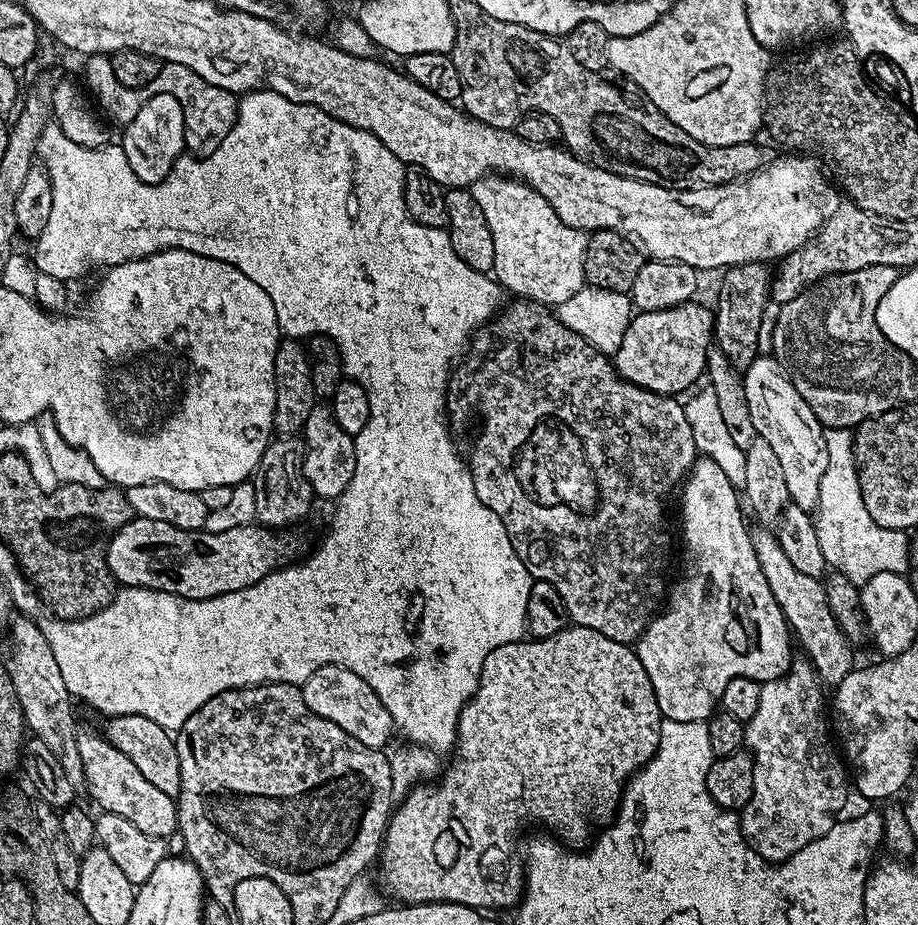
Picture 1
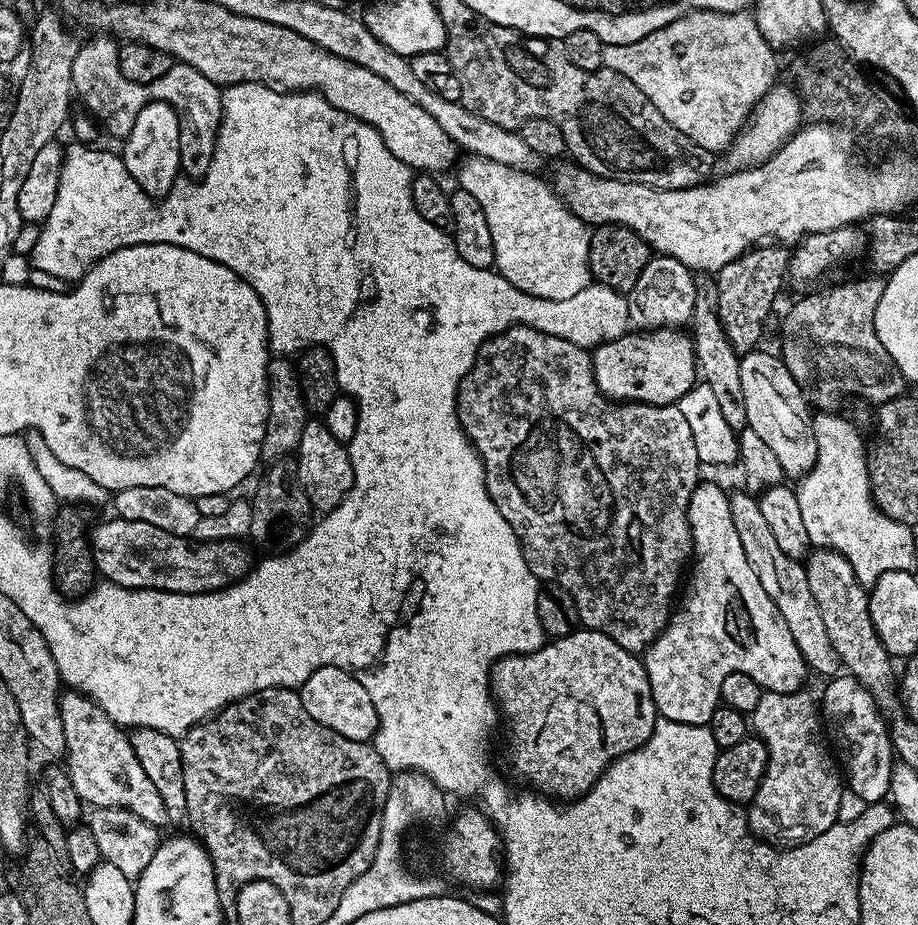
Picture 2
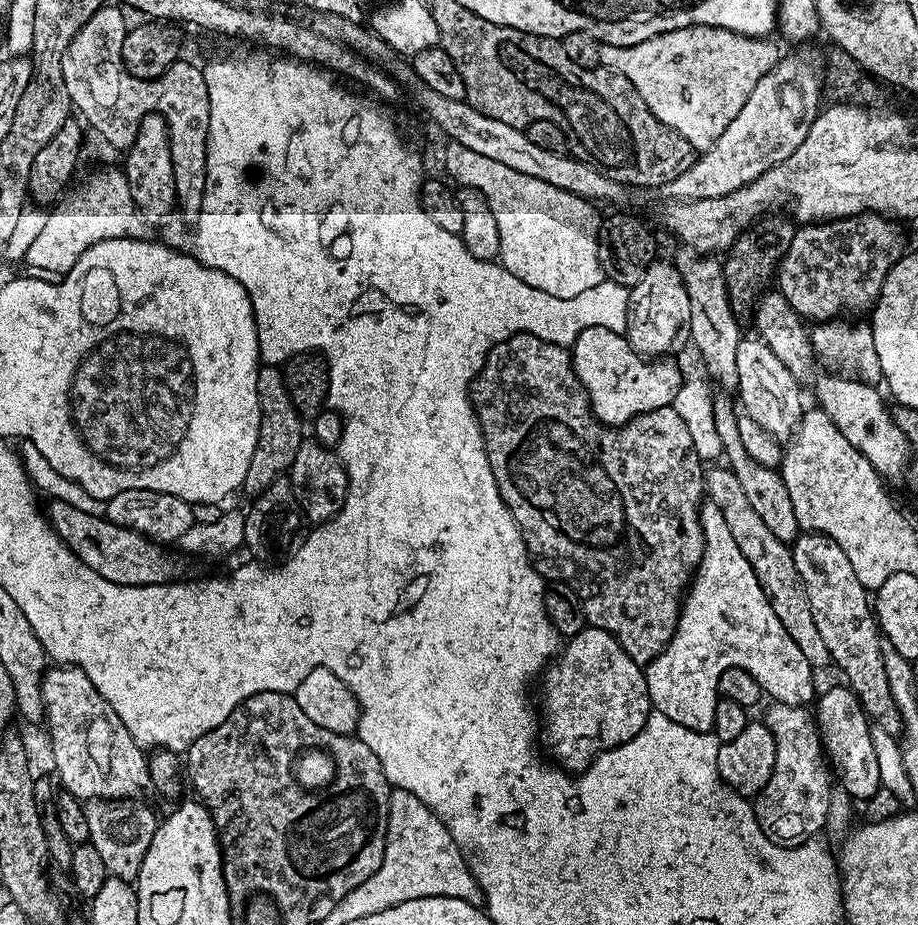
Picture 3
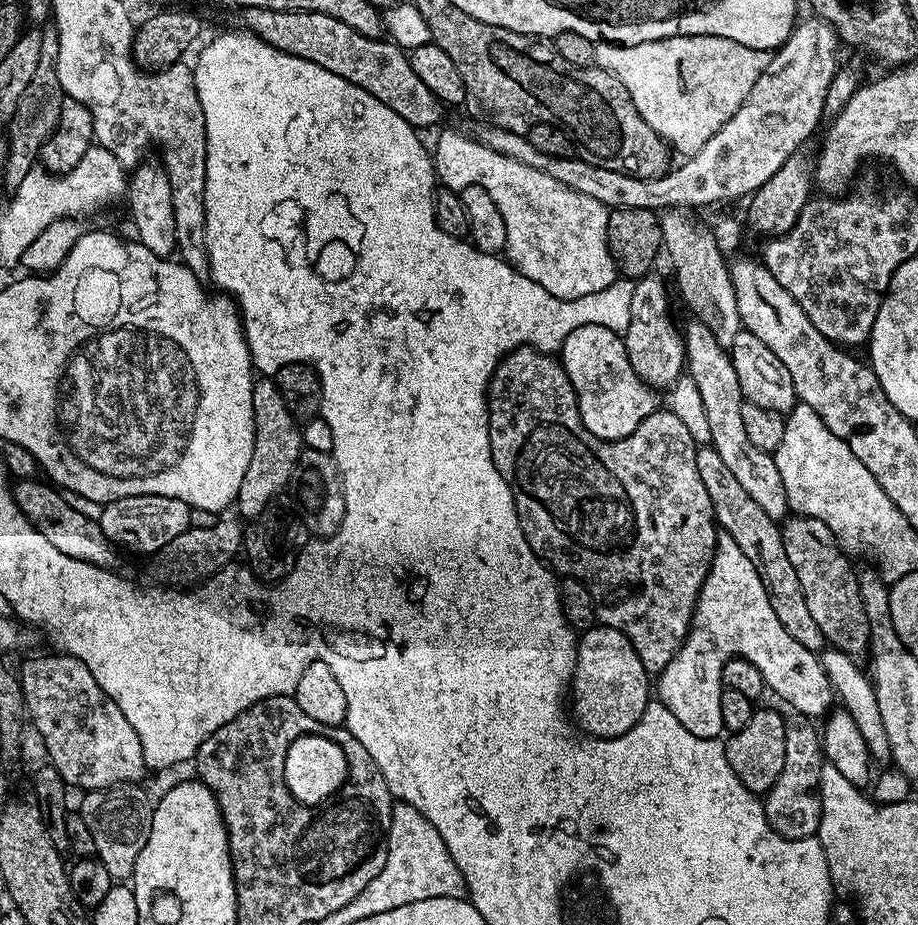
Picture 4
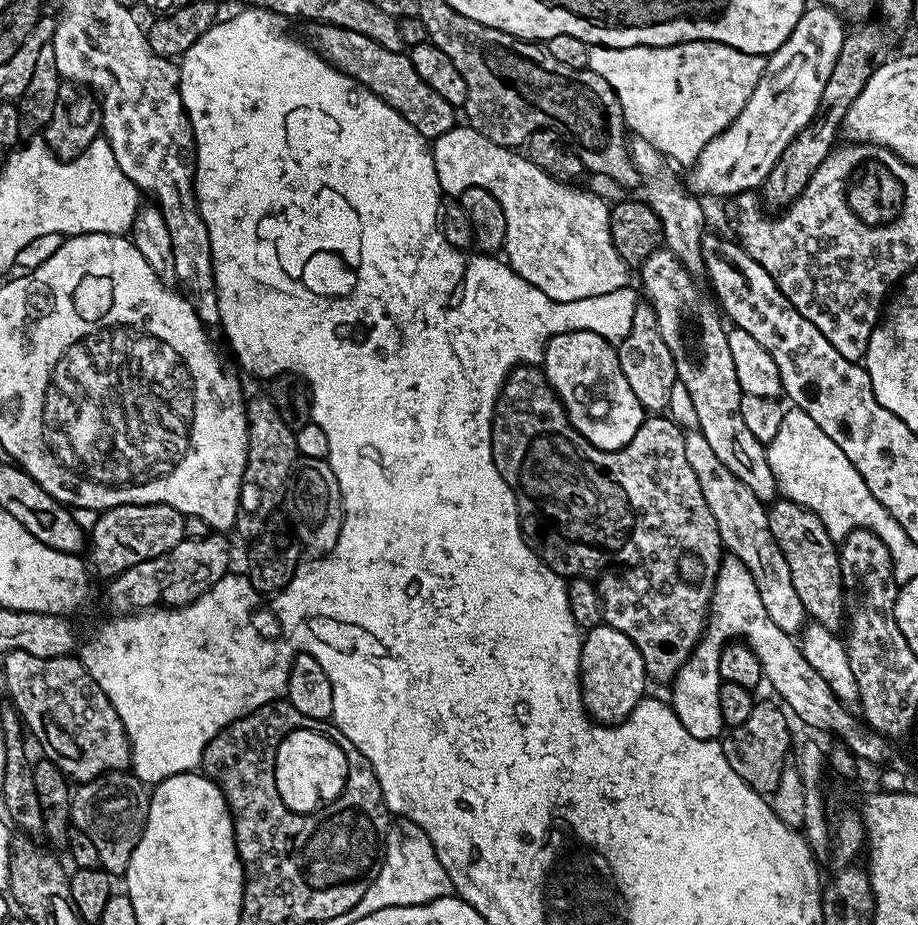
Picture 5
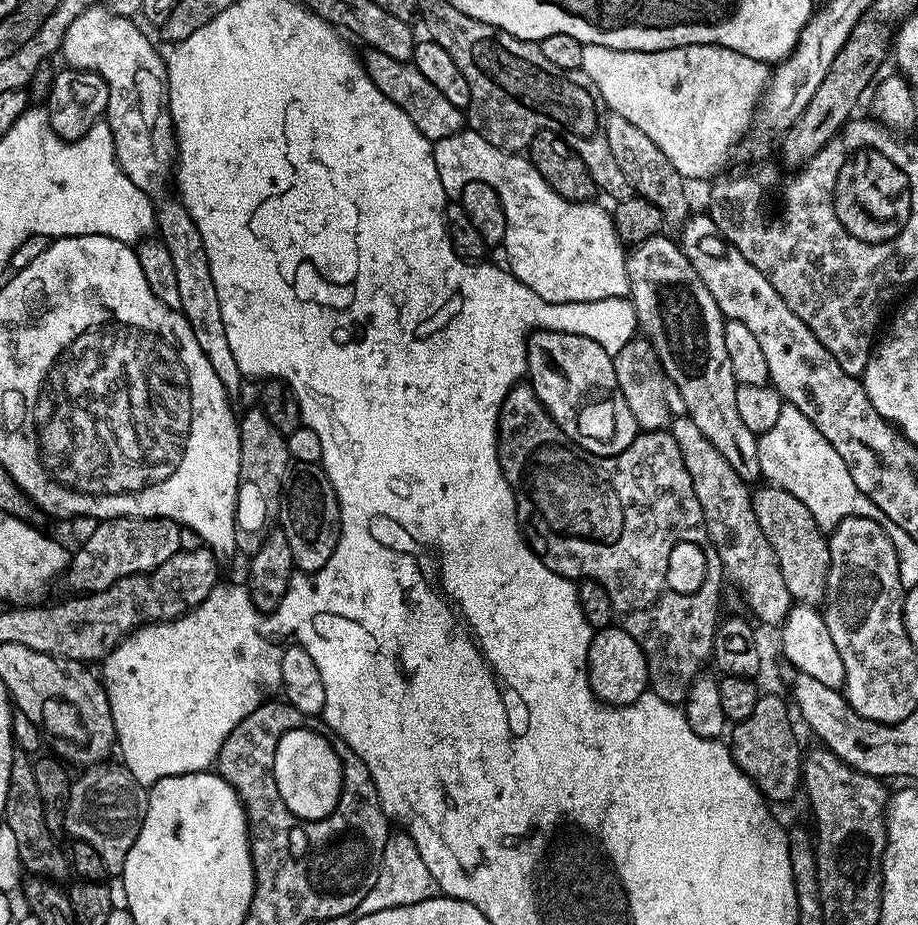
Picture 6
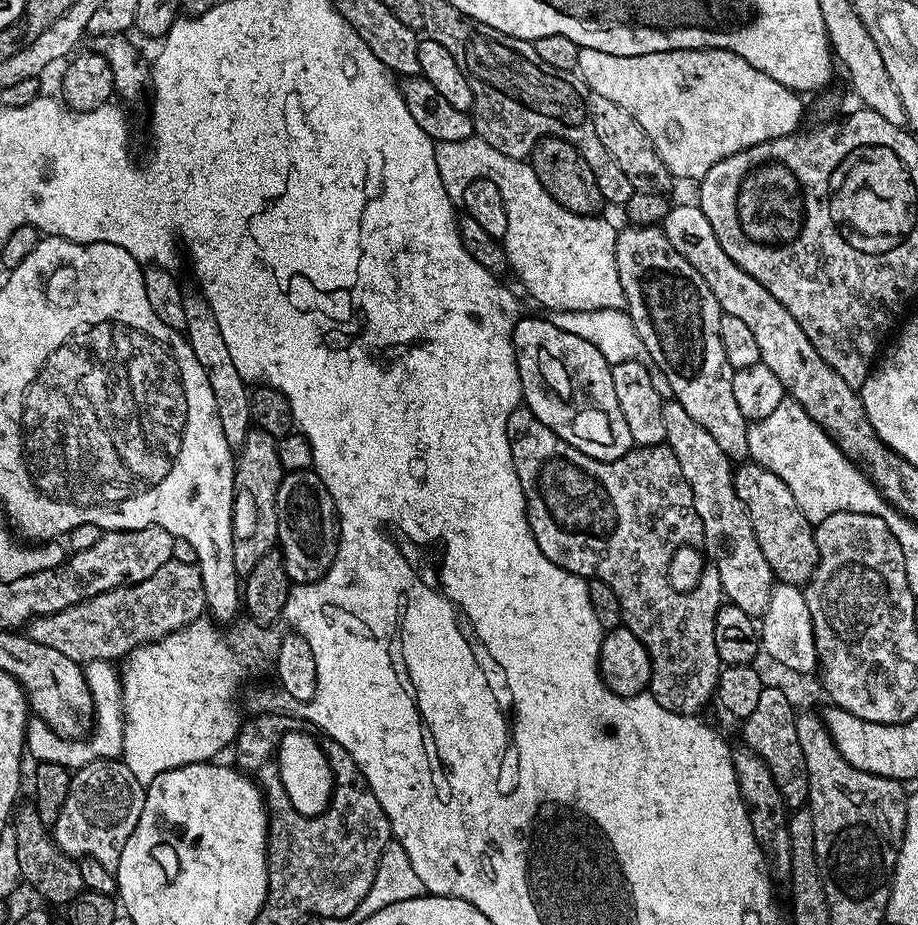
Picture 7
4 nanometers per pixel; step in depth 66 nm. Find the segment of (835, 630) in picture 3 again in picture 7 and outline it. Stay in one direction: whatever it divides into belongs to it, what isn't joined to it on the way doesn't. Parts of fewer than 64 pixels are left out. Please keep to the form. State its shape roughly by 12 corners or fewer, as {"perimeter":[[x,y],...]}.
{"perimeter":[[760,464],[733,471],[735,493],[781,583],[808,583],[814,526]]}

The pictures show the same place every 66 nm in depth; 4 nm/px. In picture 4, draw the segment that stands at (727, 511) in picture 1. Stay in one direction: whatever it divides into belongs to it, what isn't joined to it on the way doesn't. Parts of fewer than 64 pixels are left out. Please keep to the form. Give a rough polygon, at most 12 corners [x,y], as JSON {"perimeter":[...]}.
{"perimeter":[[716,533],[688,636],[658,674],[694,738],[725,731],[735,656],[801,717],[834,704],[821,657],[778,622],[754,562]]}

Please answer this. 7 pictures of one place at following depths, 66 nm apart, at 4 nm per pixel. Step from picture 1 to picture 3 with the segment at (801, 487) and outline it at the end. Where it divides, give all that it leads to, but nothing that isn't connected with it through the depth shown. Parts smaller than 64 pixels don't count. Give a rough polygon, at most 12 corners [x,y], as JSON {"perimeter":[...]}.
{"perimeter":[[763,340],[738,346],[738,404],[779,433],[803,416],[794,374]]}

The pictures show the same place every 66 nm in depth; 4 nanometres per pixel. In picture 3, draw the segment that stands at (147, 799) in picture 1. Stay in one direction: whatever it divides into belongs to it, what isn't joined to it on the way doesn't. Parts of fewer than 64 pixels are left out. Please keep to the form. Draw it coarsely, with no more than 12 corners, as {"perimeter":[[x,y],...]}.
{"perimeter":[[49,667],[52,764],[81,802],[144,800],[145,749],[81,668]]}

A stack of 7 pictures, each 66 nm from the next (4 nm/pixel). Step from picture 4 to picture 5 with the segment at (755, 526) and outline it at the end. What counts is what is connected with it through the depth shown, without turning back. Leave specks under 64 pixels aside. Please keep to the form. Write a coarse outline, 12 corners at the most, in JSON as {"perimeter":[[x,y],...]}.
{"perimeter":[[685,431],[686,459],[778,630],[806,628],[790,569],[760,500]]}

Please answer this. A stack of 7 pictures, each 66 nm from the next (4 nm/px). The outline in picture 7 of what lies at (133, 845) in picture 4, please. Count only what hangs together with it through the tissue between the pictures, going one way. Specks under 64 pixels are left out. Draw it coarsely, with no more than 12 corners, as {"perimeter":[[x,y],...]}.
{"perimeter":[[123,759],[72,772],[56,844],[115,872],[145,785]]}

